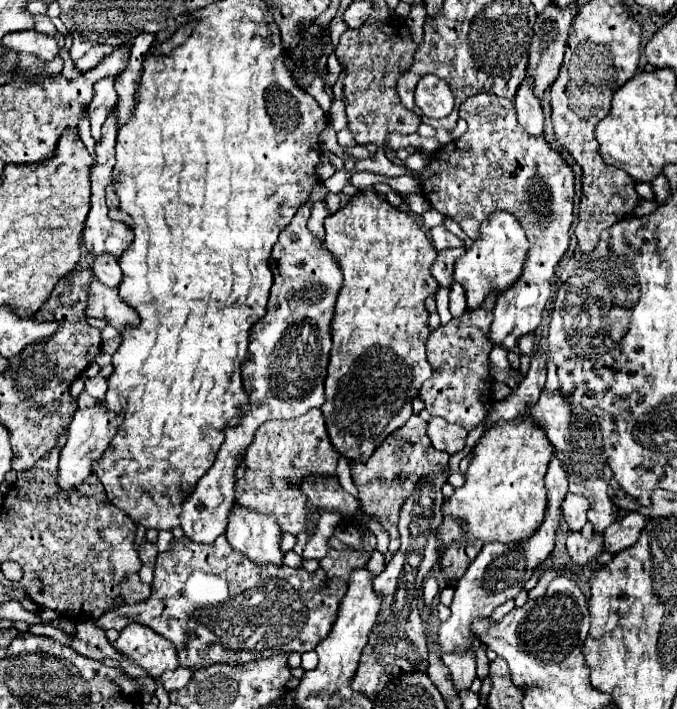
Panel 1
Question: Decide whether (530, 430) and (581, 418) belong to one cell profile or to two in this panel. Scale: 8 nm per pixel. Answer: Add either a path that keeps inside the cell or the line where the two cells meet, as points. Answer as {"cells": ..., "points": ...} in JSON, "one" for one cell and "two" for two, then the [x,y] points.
{"cells":"two","points":[[529,413],[540,422],[542,428],[546,431],[548,440],[554,445],[555,453]]}

